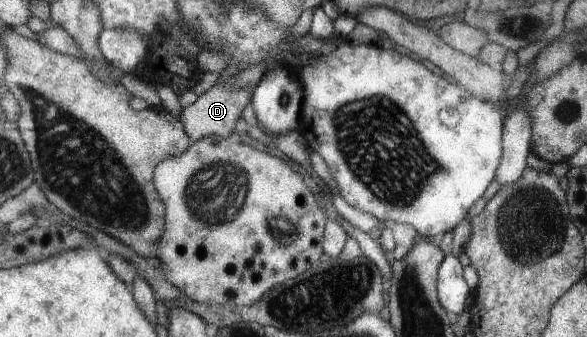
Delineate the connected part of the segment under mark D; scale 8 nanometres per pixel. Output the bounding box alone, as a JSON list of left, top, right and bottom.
[178,84,252,142]

